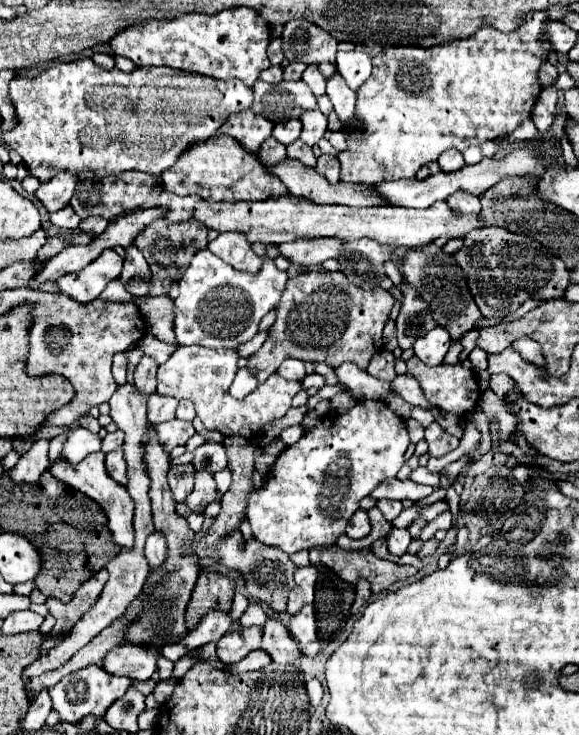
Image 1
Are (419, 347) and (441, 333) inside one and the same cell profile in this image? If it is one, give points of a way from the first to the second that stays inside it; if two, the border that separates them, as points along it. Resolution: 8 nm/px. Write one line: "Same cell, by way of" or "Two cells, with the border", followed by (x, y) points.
Same cell, by way of (432, 345)

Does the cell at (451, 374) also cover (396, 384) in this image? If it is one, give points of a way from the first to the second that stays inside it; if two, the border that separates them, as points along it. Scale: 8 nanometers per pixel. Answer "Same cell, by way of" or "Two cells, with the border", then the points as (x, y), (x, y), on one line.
Two cells, with the border (407, 373), (419, 380), (431, 407)

